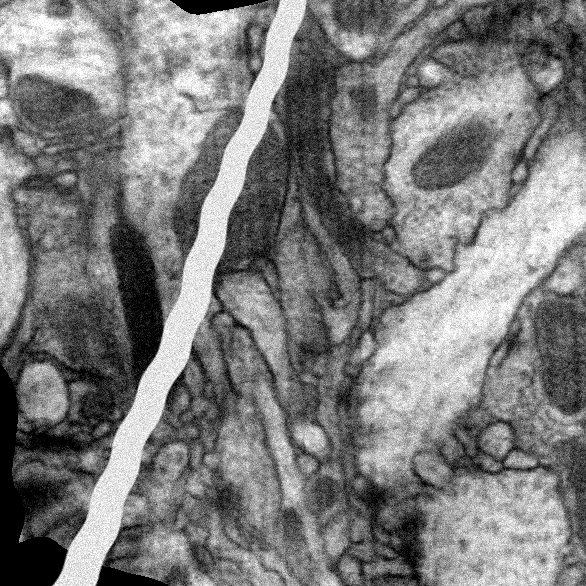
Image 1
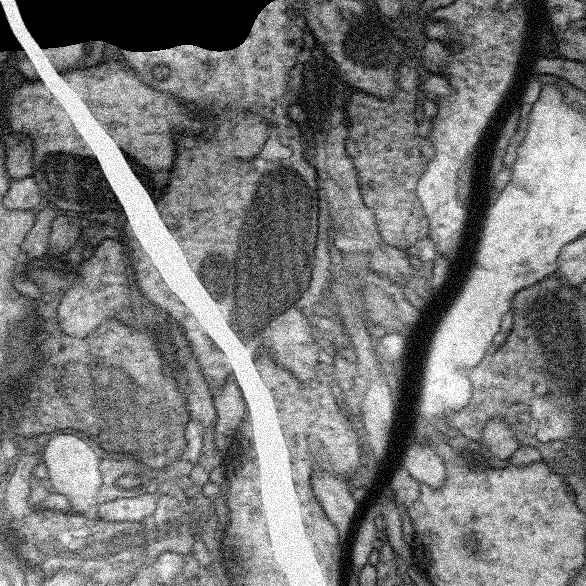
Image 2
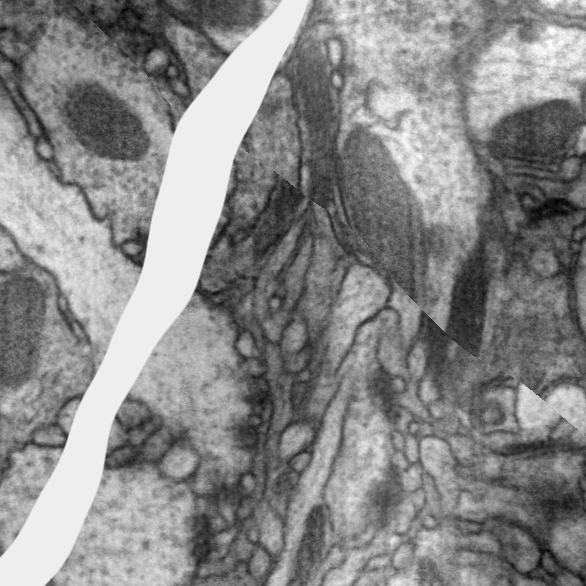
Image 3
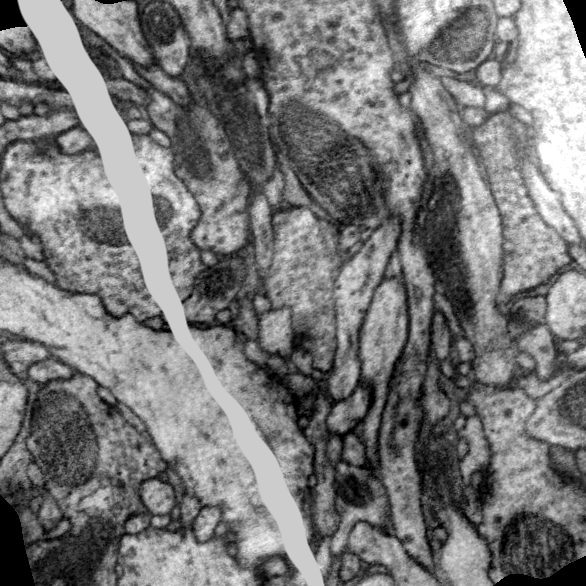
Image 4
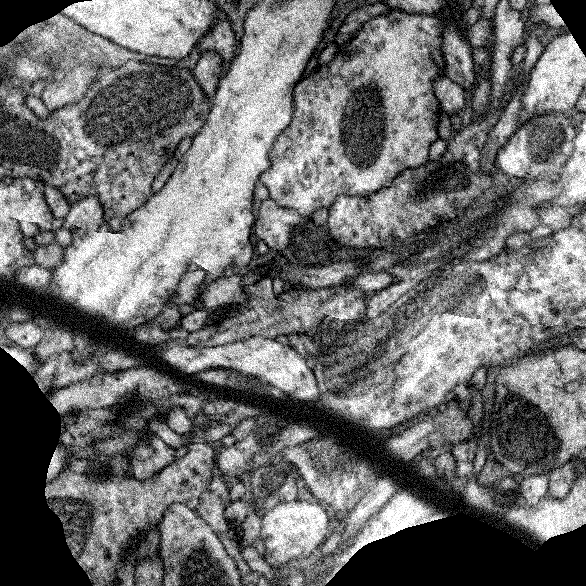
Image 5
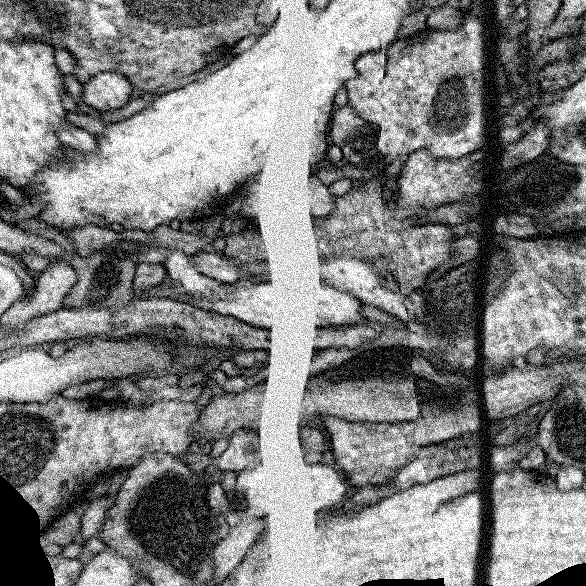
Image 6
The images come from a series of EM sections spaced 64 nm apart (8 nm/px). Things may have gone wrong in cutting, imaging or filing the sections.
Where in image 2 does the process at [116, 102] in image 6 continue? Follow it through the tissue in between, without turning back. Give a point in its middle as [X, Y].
[499, 437]

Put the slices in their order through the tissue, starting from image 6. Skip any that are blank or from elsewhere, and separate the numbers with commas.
6, 4, 5, 1, 3, 2

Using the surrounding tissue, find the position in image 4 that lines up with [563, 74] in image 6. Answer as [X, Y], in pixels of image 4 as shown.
[104, 57]

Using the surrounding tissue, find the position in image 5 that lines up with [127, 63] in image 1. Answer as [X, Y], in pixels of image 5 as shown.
[535, 341]

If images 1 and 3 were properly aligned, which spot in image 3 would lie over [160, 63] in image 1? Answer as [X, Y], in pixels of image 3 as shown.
[429, 80]

